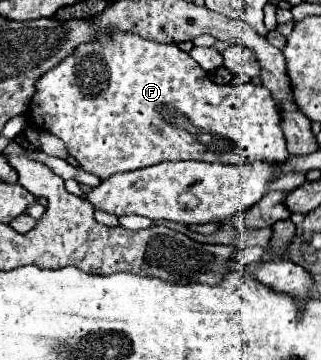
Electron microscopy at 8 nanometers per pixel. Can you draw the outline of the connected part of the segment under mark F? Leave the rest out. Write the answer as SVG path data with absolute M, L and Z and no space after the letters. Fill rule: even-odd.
M114 33L108 37L98 39L96 43L86 43L80 45L70 57L66 57L60 65L56 65L52 71L44 73L38 83L36 83L36 93L32 97L32 107L30 115L34 123L40 129L46 129L54 135L58 135L64 143L68 153L80 163L80 169L86 173L92 173L100 179L106 179L114 173L124 173L124 171L134 171L142 167L150 167L162 161L180 161L180 159L192 159L192 161L208 161L208 163L234 163L234 165L246 165L254 161L270 161L270 163L280 163L288 157L286 153L286 141L280 129L280 111L266 87L254 85L254 83L244 83L244 85L220 85L214 83L208 73L184 51L180 51L176 45L160 45L156 41L146 41L138 35L132 33Z

